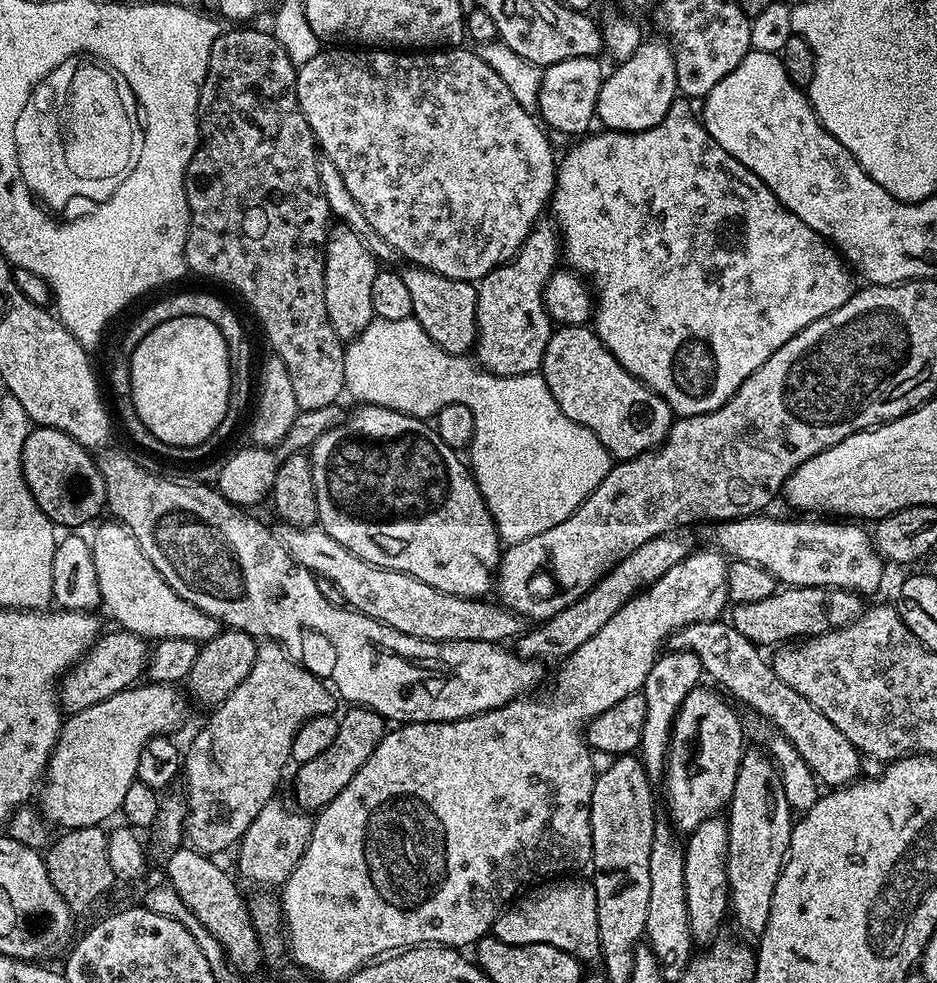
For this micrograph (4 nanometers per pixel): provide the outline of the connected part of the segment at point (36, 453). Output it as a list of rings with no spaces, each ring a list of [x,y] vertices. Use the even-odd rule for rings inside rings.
[[[36,426],[29,431],[22,446],[22,474],[42,514],[46,514],[61,529],[80,530],[100,511],[105,511],[106,486],[97,457],[62,430]]]

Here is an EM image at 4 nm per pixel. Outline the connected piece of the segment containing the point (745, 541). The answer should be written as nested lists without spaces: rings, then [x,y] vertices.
[[[769,514],[743,516],[741,520],[722,520],[711,525],[712,540],[725,557],[732,560],[754,562],[775,578],[777,585],[790,588],[844,588],[847,592],[876,592],[884,580],[885,561],[879,552],[873,537],[856,522],[836,522],[827,524],[824,518],[800,518],[804,520],[775,520]]]

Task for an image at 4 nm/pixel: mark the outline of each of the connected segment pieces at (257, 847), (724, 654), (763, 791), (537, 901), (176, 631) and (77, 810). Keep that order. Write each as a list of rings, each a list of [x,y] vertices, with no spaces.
[[[274,798],[270,802],[266,802],[266,806],[262,806],[262,810],[258,810],[258,818],[254,818],[254,822],[250,822],[246,834],[238,845],[240,853],[236,856],[236,864],[240,867],[241,874],[250,883],[282,886],[298,866],[312,837],[314,820],[311,815],[305,814],[295,807],[292,808],[287,808],[280,798]]]
[[[718,619],[688,624],[673,632],[666,644],[674,652],[694,653],[700,659],[701,669],[707,675],[709,672],[729,697],[741,700],[769,720],[773,724],[771,727],[781,732],[794,746],[794,750],[802,754],[806,766],[810,766],[821,785],[829,789],[842,788],[861,775],[862,753],[852,745],[850,738],[846,738],[846,734],[842,734],[842,730],[838,730],[838,726],[834,726],[834,722],[830,722],[822,710],[806,702],[798,690],[790,690],[790,686],[786,686],[786,682],[774,674],[771,663],[760,653],[763,651],[752,644],[750,638],[738,634],[730,622]]]
[[[749,747],[740,759],[734,794],[726,809],[730,916],[752,938],[759,937],[768,925],[774,886],[784,868],[784,857],[788,854],[794,823],[794,813],[786,802],[786,790],[782,790],[780,775],[772,757],[761,749],[760,752]]]
[[[560,878],[555,882],[544,882],[525,891],[515,903],[505,907],[496,917],[496,937],[511,944],[558,946],[558,950],[566,950],[581,962],[597,959],[600,956],[600,939],[594,886],[587,879],[576,879],[580,878]]]
[[[119,522],[111,523],[102,525],[97,530],[96,537],[91,537],[90,543],[94,554],[94,570],[98,570],[100,599],[103,607],[105,609],[108,607],[109,614],[120,623],[117,625],[123,631],[138,634],[149,642],[173,640],[174,638],[203,642],[220,633],[222,630],[220,621],[214,619],[210,614],[198,610],[198,606],[186,602],[186,598],[179,596],[170,586],[170,582],[166,582],[166,578],[162,578],[162,574],[158,574],[154,562],[150,562],[150,558],[146,558],[146,554],[142,554],[142,546],[138,546],[138,538],[134,538],[134,534],[130,534],[126,525]]]
[[[144,682],[127,692],[119,692],[106,698],[106,702],[98,702],[98,706],[73,712],[63,721],[60,737],[48,760],[46,779],[38,796],[42,815],[49,825],[61,824],[60,828],[64,830],[100,826],[105,823],[103,820],[108,820],[121,811],[127,790],[137,781],[138,762],[148,741],[153,736],[175,733],[175,728],[184,720],[185,693],[176,691],[180,690],[170,684]]]

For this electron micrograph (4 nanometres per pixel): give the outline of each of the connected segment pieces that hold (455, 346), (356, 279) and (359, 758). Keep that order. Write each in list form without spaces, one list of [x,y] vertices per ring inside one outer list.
[[[404,266],[399,269],[402,282],[410,293],[414,305],[412,319],[416,320],[434,338],[442,350],[455,356],[462,356],[473,351],[476,343],[476,290],[475,283],[466,280],[446,278],[442,274],[432,272],[429,268]]]
[[[337,223],[329,231],[328,239],[322,245],[324,249],[324,293],[326,294],[326,314],[334,334],[342,342],[354,339],[372,321],[374,306],[370,289],[374,287],[374,278],[378,271],[378,261],[371,250],[342,223]]]
[[[352,706],[347,709],[349,712],[345,716],[339,717],[340,729],[338,738],[327,750],[322,750],[318,758],[310,758],[310,762],[299,765],[296,772],[296,800],[295,803],[301,809],[319,810],[326,807],[330,801],[338,794],[342,794],[344,787],[366,766],[366,758],[374,754],[378,742],[382,742],[386,731],[386,721],[384,717],[376,712],[371,712],[368,708]]]

